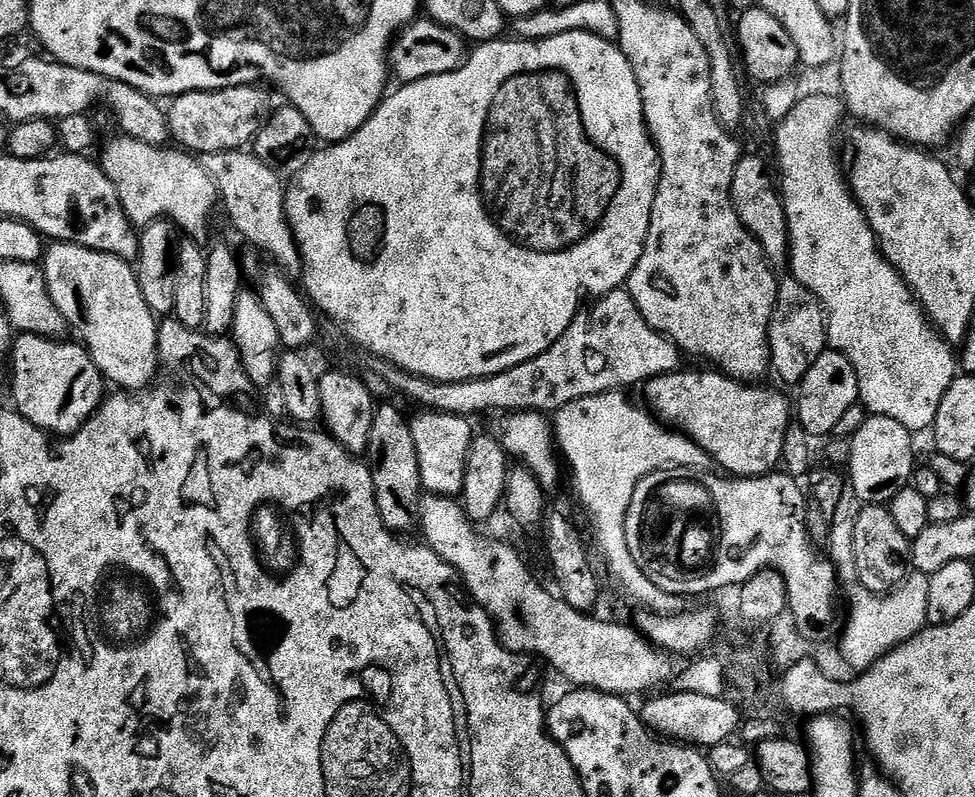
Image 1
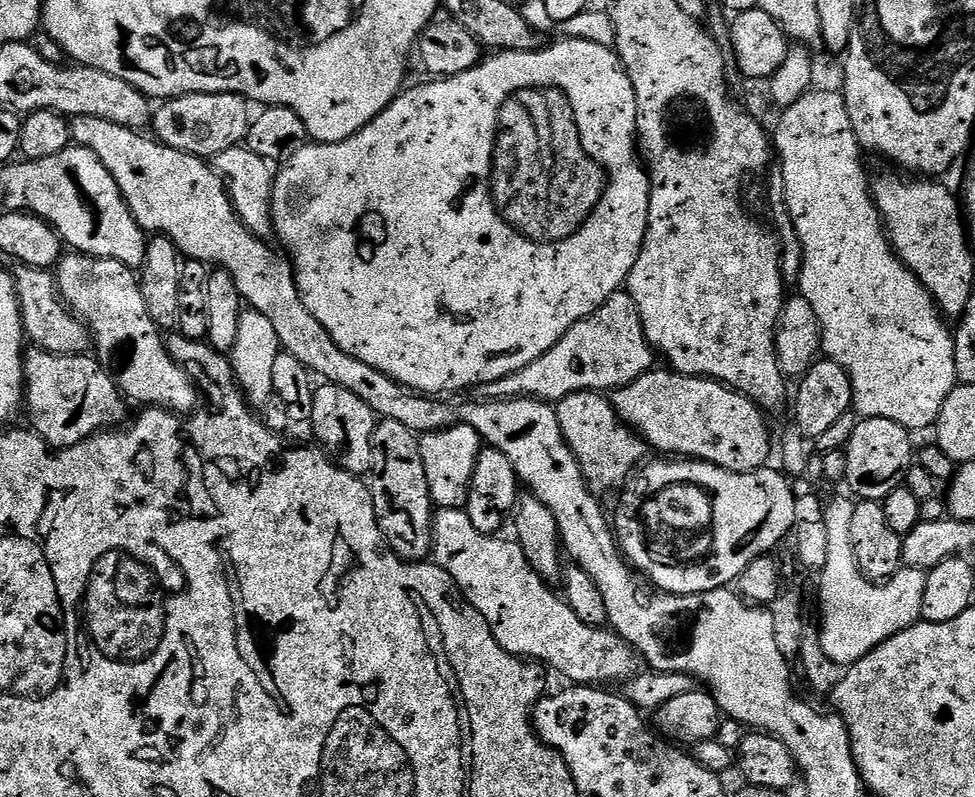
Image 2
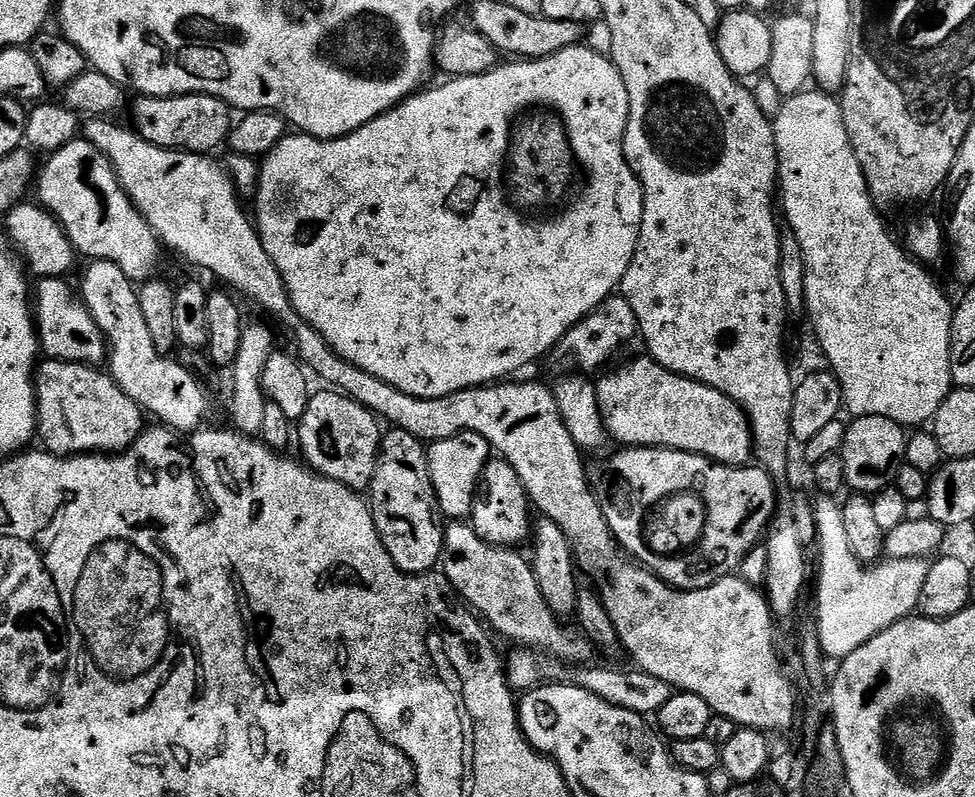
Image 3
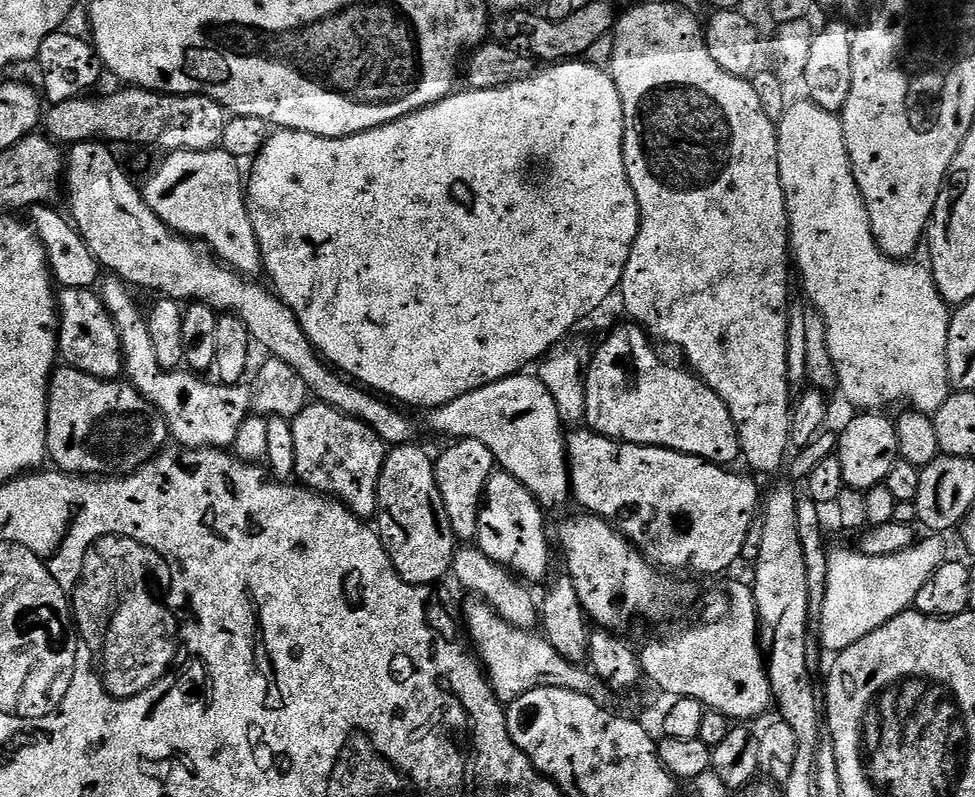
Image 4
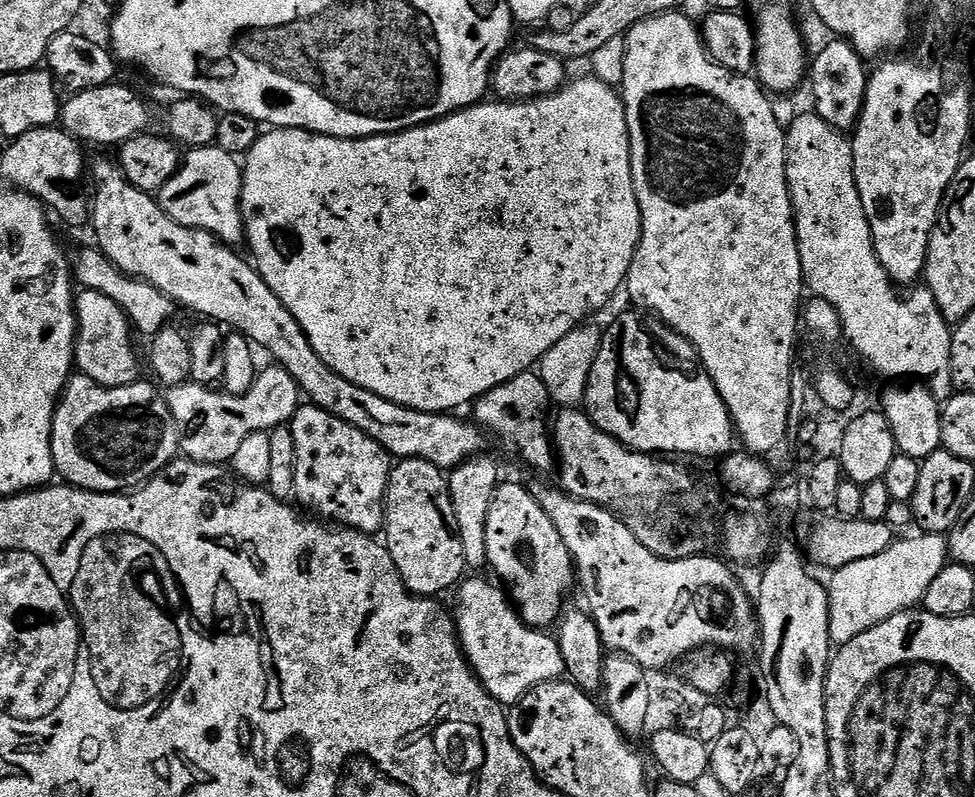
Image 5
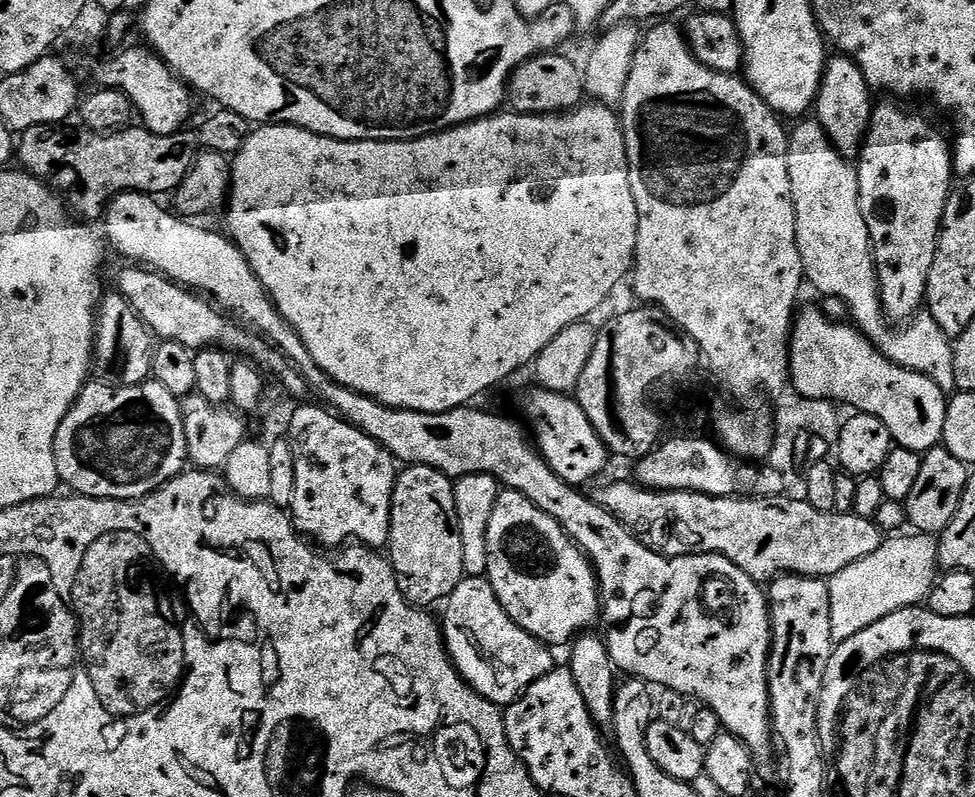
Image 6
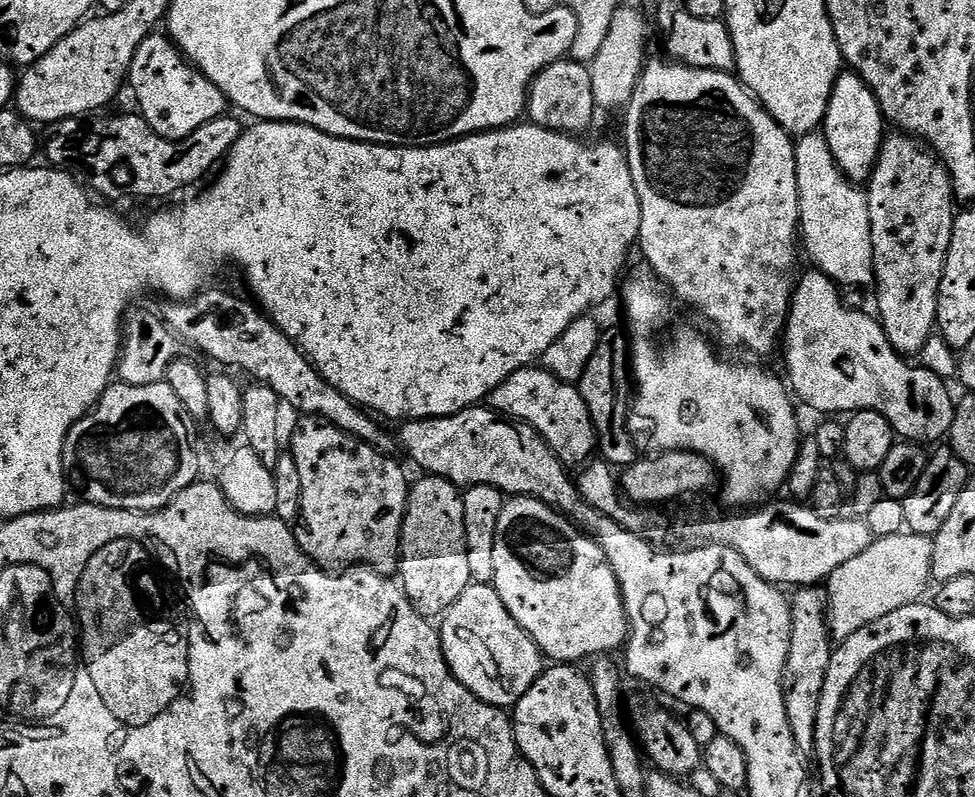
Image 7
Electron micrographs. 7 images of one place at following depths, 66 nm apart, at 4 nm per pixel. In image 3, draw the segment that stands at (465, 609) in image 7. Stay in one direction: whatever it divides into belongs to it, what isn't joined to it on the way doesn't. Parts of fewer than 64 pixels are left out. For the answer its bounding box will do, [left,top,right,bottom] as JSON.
[506,646,674,718]

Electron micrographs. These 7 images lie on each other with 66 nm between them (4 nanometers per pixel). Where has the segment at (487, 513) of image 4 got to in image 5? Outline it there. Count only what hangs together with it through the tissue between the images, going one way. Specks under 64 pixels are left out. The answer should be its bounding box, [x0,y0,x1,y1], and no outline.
[486,482,578,629]

